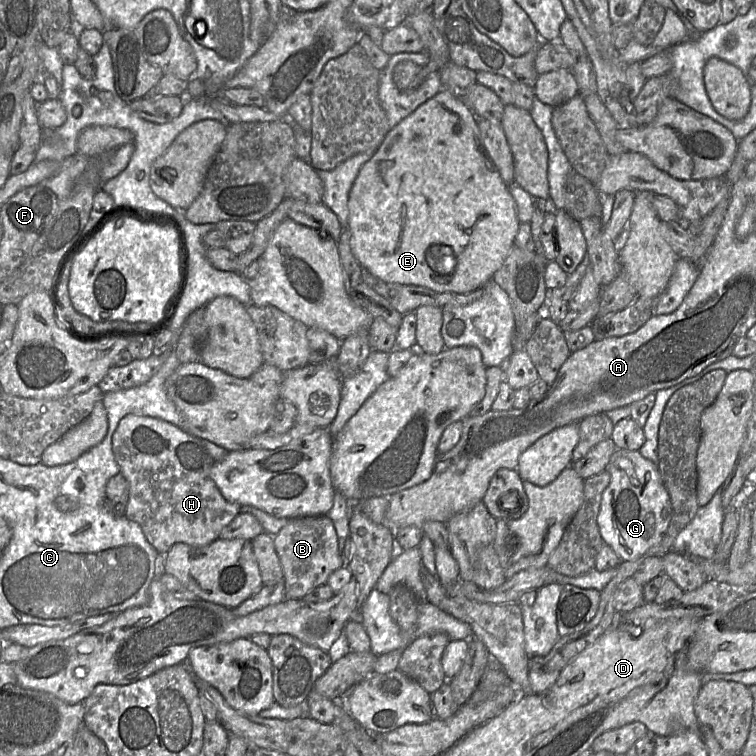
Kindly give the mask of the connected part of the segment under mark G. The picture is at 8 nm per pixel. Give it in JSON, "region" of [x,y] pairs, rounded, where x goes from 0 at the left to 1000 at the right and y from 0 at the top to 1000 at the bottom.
{"region":[[[815,594],[802,623],[807,627],[807,638],[796,653],[790,684],[792,702],[799,717],[811,725],[823,743],[836,742],[876,714],[889,684],[886,656],[870,616],[845,597]]]}

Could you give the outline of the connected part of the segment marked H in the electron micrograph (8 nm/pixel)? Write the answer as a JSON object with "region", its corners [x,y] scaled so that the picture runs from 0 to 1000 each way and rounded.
{"region":[[[181,548],[163,552],[149,574],[149,599],[171,639],[164,683],[185,694],[194,716],[209,733],[220,733],[233,718],[275,721],[287,714],[294,700],[317,679],[319,668],[300,663],[278,632],[284,610],[266,589],[266,582],[221,557]]]}

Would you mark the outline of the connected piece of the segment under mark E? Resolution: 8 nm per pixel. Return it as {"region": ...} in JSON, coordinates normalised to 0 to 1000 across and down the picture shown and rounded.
{"region":[[[585,118],[513,173],[492,208],[478,220],[462,254],[459,303],[466,333],[479,354],[513,374],[553,377],[577,386],[616,388],[631,384],[651,370],[653,361],[665,349],[680,325],[687,298],[673,245],[665,239],[638,192],[631,155],[610,128],[595,118]]]}

